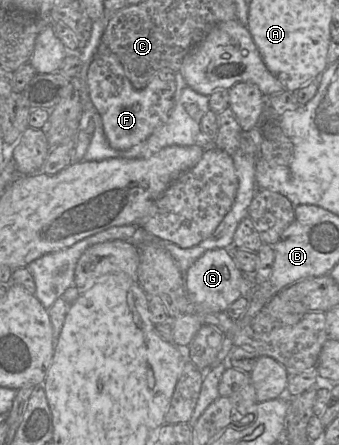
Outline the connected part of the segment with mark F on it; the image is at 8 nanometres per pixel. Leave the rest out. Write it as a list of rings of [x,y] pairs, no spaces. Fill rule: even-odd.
[[[101,42],[88,69],[86,83],[90,99],[102,119],[106,139],[109,145],[116,150],[128,150],[146,140],[158,126],[168,120],[175,105],[176,79],[174,72],[162,69],[152,77],[144,89],[136,90],[126,76],[118,57]]]

